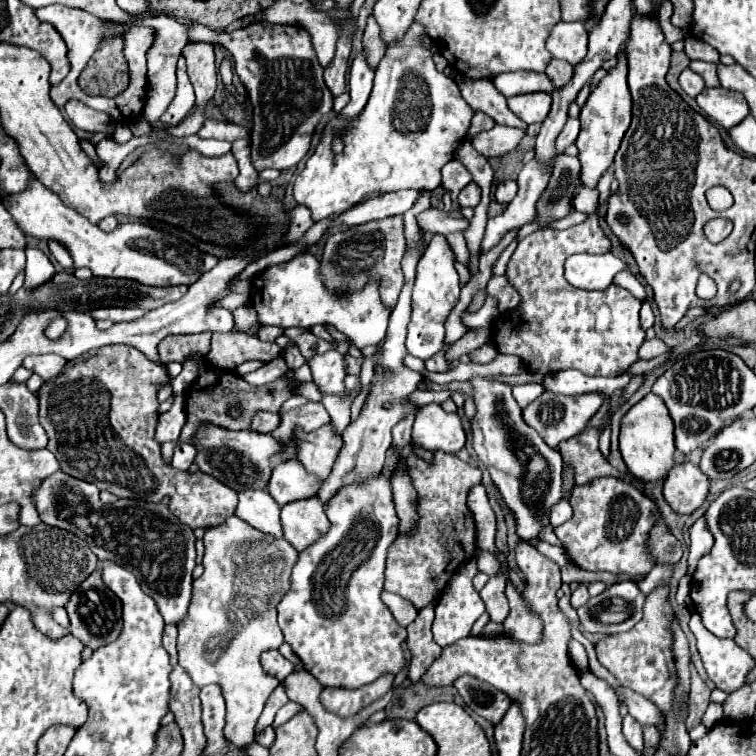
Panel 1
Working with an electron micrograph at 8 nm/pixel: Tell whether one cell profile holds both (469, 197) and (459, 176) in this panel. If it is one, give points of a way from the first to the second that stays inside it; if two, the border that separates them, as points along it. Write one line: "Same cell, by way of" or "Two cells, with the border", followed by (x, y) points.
Two cells, with the border (462, 208), (458, 200), (460, 190), (463, 187), (469, 185), (470, 182), (473, 182)

